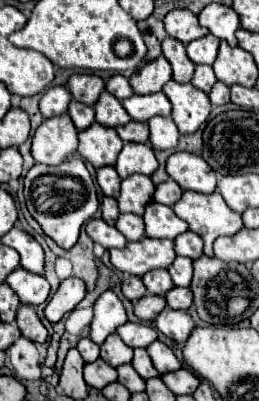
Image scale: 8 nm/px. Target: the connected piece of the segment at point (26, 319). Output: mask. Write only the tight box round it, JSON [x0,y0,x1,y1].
[17,306,47,344]

